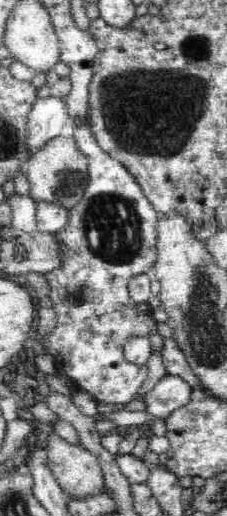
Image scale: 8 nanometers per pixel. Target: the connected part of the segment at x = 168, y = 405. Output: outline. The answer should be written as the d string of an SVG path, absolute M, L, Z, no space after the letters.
M166 374L153 386L148 395L144 395L146 412L152 415L153 421L165 420L176 409L183 408L191 401L192 387L179 375Z

